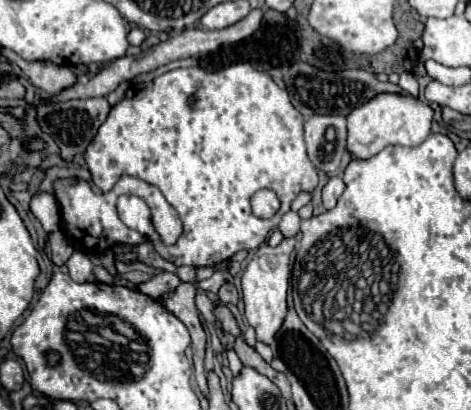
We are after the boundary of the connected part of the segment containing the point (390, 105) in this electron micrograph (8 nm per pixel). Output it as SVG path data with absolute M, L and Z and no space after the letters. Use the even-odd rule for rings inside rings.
M379 93L347 115L347 149L353 157L369 159L387 145L415 147L431 133L433 113L435 111L427 101L409 93Z

